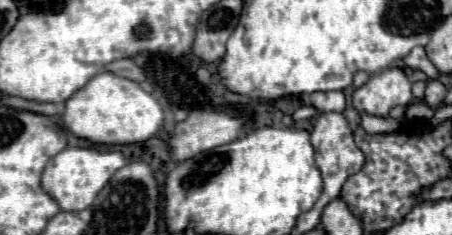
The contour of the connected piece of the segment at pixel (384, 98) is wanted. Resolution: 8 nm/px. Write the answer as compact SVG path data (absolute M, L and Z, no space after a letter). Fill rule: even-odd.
M400 67L372 73L352 95L354 107L370 115L388 115L392 107L410 105L412 99L412 83Z

